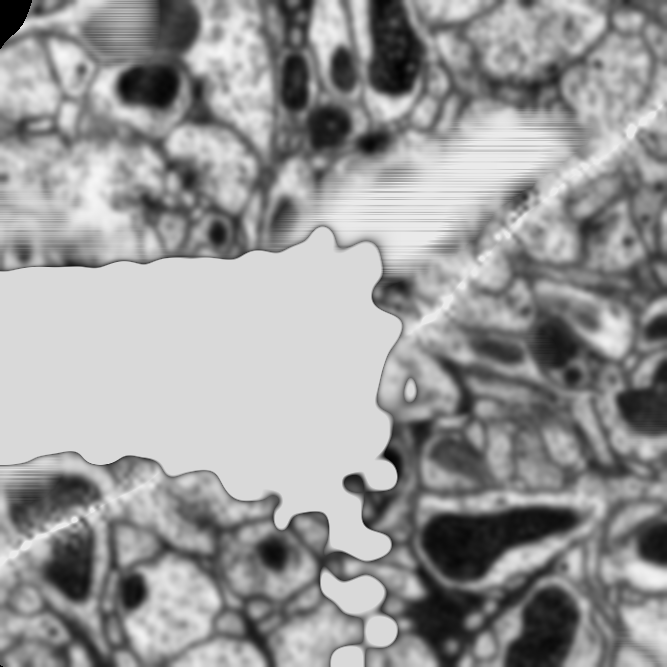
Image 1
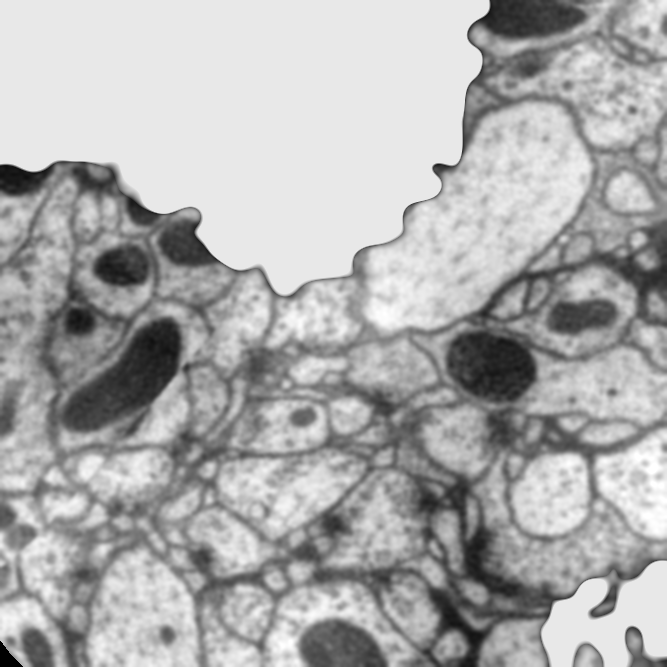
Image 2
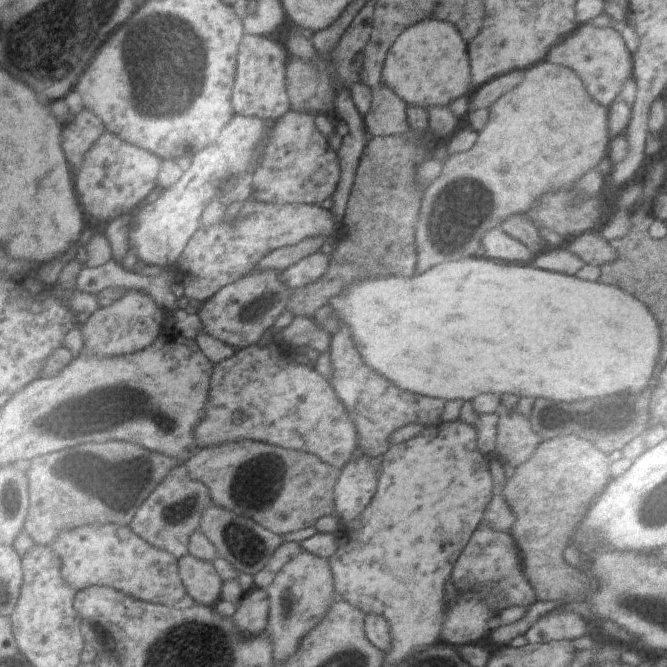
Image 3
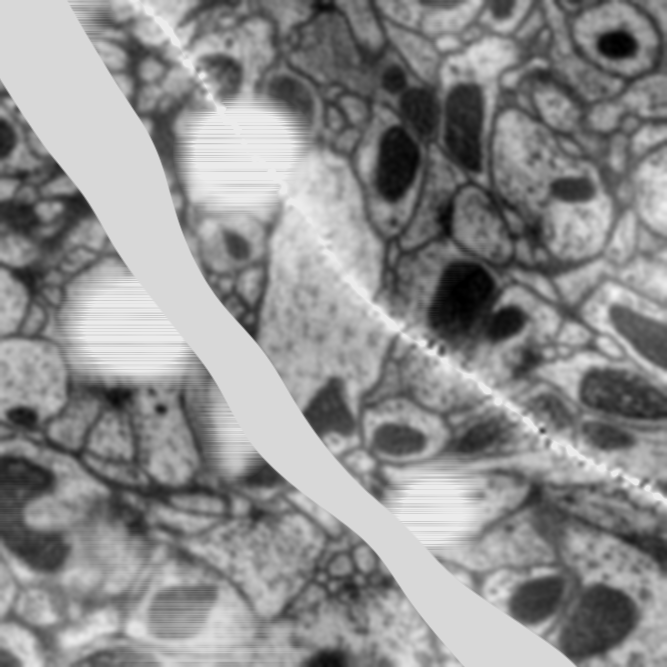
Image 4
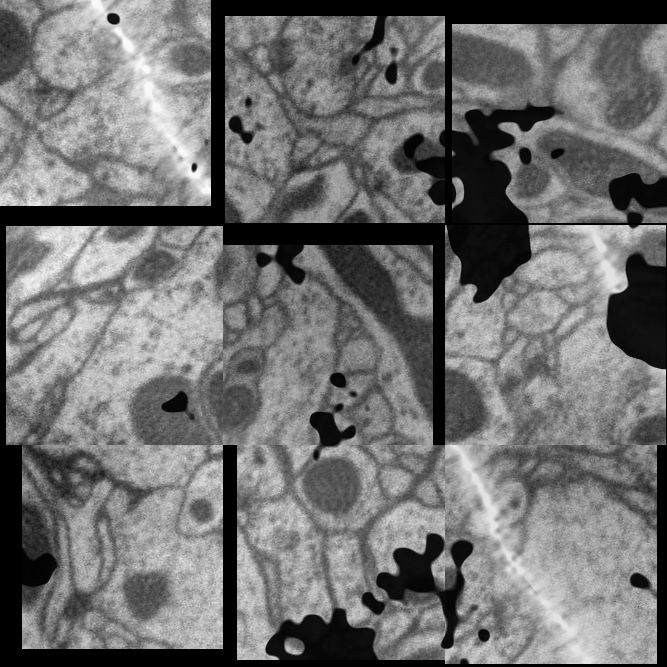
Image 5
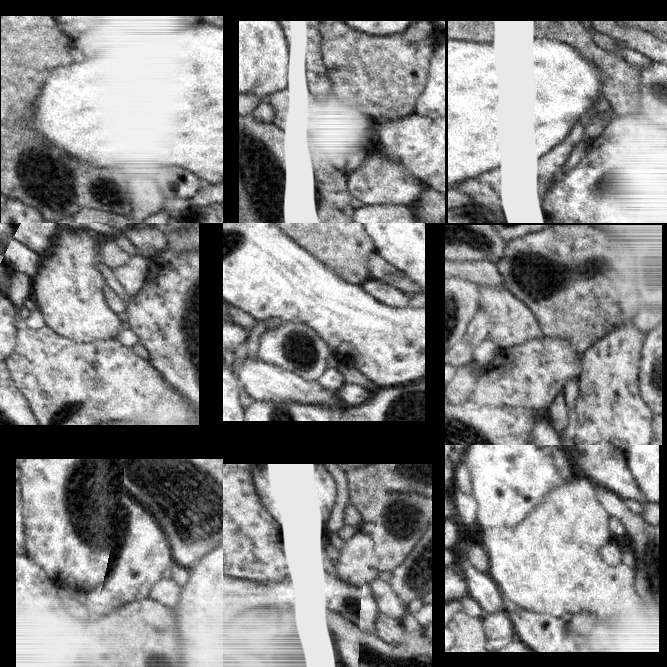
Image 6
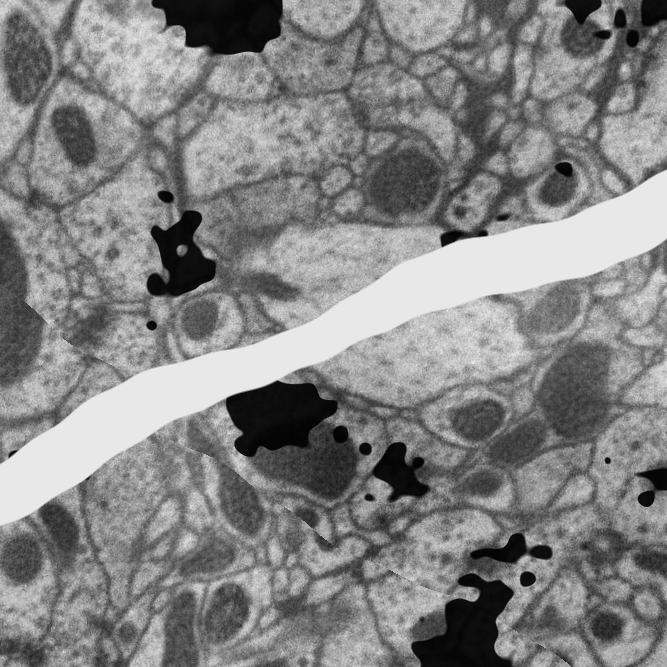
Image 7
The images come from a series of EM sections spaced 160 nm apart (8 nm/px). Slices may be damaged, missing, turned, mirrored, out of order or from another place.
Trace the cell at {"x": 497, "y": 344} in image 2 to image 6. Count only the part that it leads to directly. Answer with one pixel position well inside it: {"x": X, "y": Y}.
{"x": 550, "y": 563}

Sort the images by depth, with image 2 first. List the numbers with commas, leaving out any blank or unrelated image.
2, 3, 6, 7, 4, 1, 5

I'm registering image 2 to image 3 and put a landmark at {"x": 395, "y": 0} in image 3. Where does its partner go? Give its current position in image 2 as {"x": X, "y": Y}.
{"x": 570, "y": 578}

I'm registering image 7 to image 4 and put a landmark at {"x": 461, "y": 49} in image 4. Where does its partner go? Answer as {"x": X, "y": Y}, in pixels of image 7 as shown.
{"x": 574, "y": 494}

